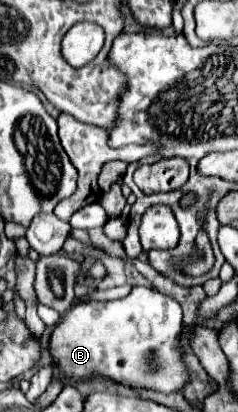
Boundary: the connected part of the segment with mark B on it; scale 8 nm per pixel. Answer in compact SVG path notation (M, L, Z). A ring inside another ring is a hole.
M134 286L126 298L112 302L84 302L66 312L64 320L54 328L50 338L50 352L56 366L74 380L88 380L92 374L128 384L134 388L154 388L160 392L180 392L188 382L188 370L182 364L182 350L178 350L178 334L182 330L180 304L158 290Z

